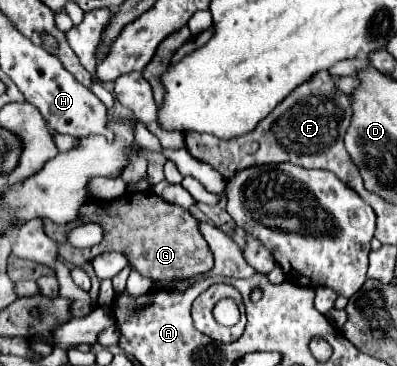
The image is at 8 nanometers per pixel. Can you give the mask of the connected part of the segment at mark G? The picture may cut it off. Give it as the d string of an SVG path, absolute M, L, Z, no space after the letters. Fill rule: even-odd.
M133 192L117 200L95 200L95 202L85 204L79 212L83 220L91 218L93 222L99 222L105 230L105 238L101 244L93 248L79 250L65 242L65 234L69 228L67 224L57 226L51 220L45 220L45 232L61 244L59 258L65 262L83 266L93 256L99 256L107 250L123 252L129 260L129 266L153 282L151 290L161 288L159 284L163 280L191 278L191 276L211 270L213 266L213 254L197 228L197 220L185 208L181 206L177 208L177 204L161 200L153 192Z

